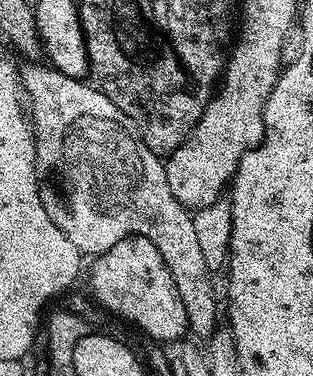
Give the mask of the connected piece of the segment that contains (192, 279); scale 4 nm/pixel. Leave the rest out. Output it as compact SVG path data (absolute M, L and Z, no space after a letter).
M25 63L20 66L21 87L27 98L27 109L31 114L33 138L37 144L37 188L39 199L51 215L51 223L75 243L83 255L106 253L115 243L124 237L146 237L159 247L171 279L175 279L175 288L179 290L179 299L183 299L183 311L187 311L189 333L192 336L208 339L218 328L217 293L213 290L214 274L203 259L199 242L195 235L193 213L184 209L171 195L167 187L165 161L141 142L136 127L107 99L107 95L96 84L80 77L68 77L54 69L48 63Z

